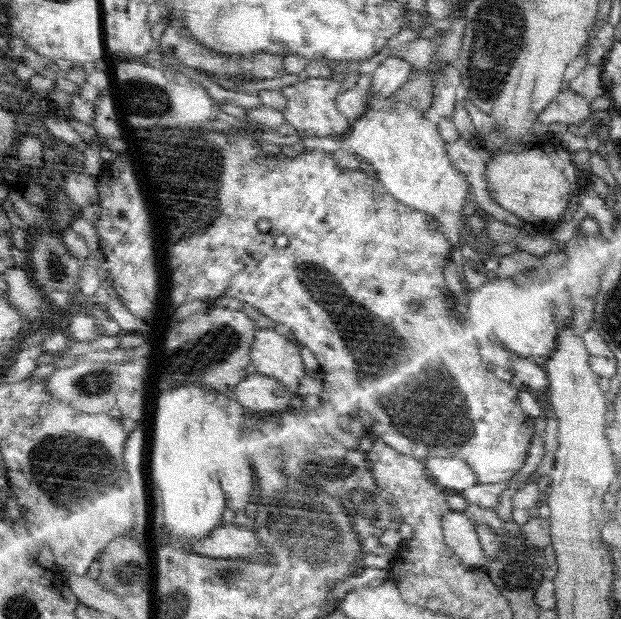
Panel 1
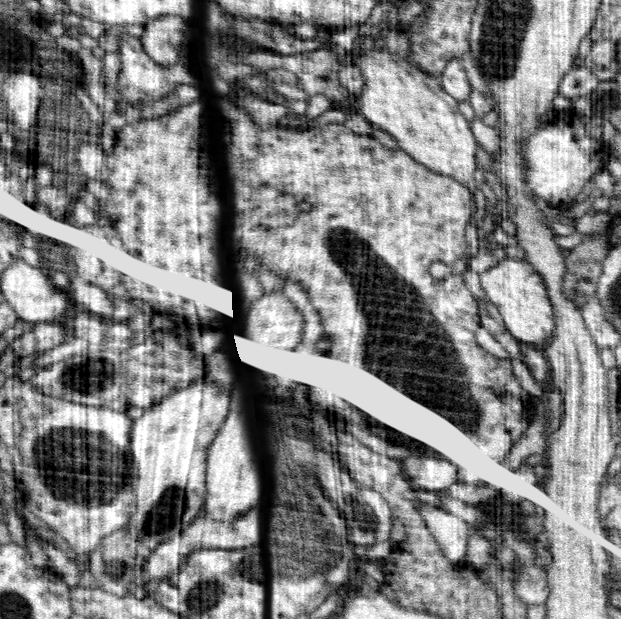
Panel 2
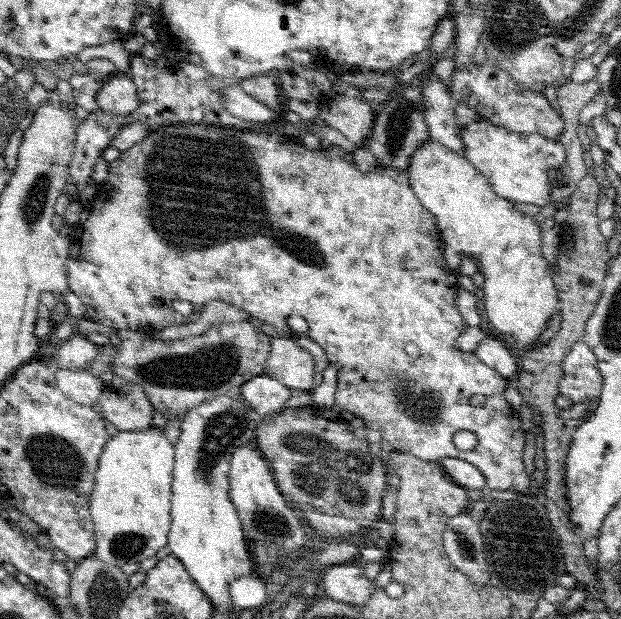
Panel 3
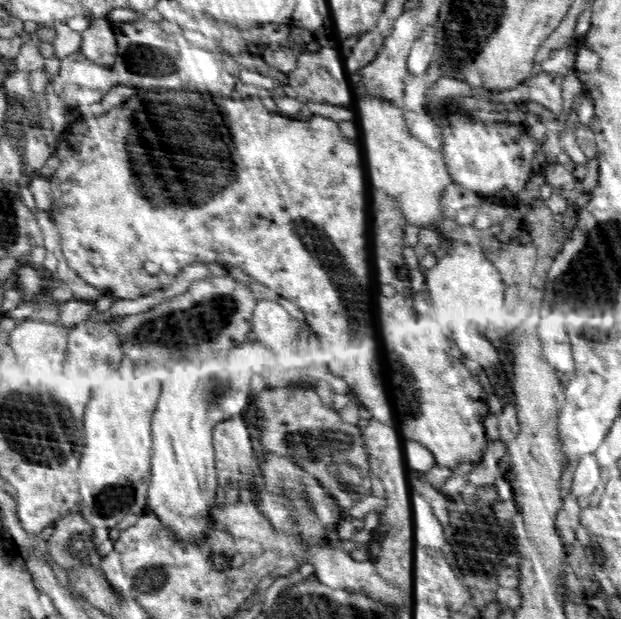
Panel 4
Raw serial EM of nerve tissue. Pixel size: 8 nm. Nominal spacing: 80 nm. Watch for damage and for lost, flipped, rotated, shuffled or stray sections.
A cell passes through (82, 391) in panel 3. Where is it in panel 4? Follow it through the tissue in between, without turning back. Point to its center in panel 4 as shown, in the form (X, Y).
(41, 346)

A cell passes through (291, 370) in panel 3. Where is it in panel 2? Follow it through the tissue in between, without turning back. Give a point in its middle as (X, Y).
(271, 328)

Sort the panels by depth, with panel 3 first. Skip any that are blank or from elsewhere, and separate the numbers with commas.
3, 4, 1, 2

